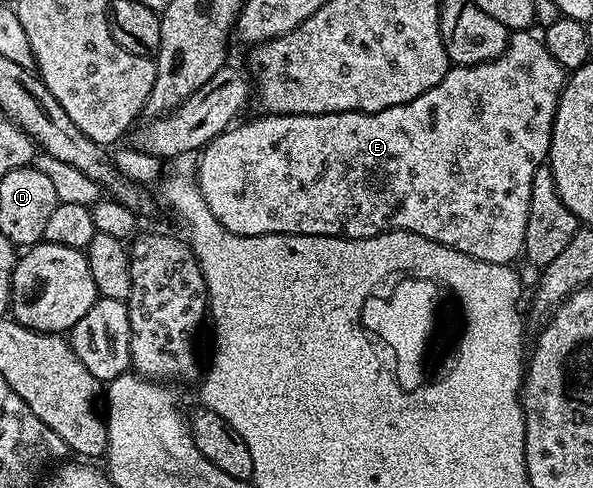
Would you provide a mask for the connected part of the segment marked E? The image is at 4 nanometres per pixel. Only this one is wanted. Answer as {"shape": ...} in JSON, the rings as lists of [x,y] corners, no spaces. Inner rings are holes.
{"shape":[[[514,31],[511,32],[510,41],[506,45],[506,49],[496,59],[485,61],[479,65],[455,65],[444,75],[444,79],[440,83],[436,83],[436,87],[432,87],[428,91],[424,91],[424,95],[420,95],[416,99],[412,99],[407,105],[397,105],[396,107],[388,107],[384,111],[376,111],[375,113],[325,113],[324,115],[296,115],[295,113],[271,113],[269,115],[261,115],[255,121],[243,120],[241,123],[235,124],[233,127],[213,137],[206,144],[206,148],[201,150],[199,159],[199,169],[197,175],[198,190],[202,192],[204,203],[208,203],[208,211],[212,211],[212,215],[216,215],[216,219],[228,231],[232,231],[241,237],[255,237],[256,235],[272,235],[273,233],[299,233],[300,235],[324,235],[325,237],[351,237],[352,239],[364,239],[365,237],[374,237],[377,233],[387,233],[388,231],[408,231],[416,235],[424,235],[424,239],[432,239],[441,245],[452,247],[456,251],[460,251],[464,255],[472,255],[472,259],[483,261],[484,263],[496,263],[497,265],[513,266],[515,262],[523,256],[524,250],[524,231],[528,227],[528,203],[532,195],[532,179],[536,175],[536,171],[550,155],[550,140],[552,139],[552,123],[554,116],[558,110],[558,100],[562,94],[562,86],[566,84],[568,76],[567,70],[560,67],[560,63],[556,63],[556,59],[552,59],[552,55],[548,55],[546,46],[542,44],[537,36],[533,37],[530,31]]]}

